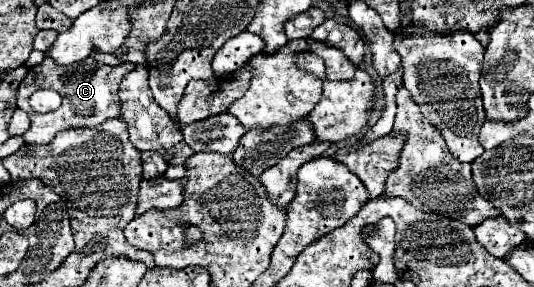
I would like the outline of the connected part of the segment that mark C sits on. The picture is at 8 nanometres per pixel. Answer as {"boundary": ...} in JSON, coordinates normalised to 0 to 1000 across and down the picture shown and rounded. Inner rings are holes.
{"boundary":[[[165,195],[161,209],[139,223],[139,230],[109,230],[101,216],[94,216],[94,202],[82,202],[79,223],[64,230],[52,244],[49,272],[37,286],[34,321],[30,321],[30,369],[41,376],[56,418],[60,439],[56,453],[45,467],[45,488],[52,502],[94,502],[97,481],[127,446],[154,446],[154,439],[184,439],[206,411],[221,411],[225,404],[225,341],[221,341],[221,307],[228,272],[251,244],[251,223],[225,223],[225,230],[199,230],[180,216],[172,195]],[[75,307],[94,307],[105,314],[120,355],[112,383],[90,390],[90,397],[71,397],[56,376],[52,341],[75,314]]]}

